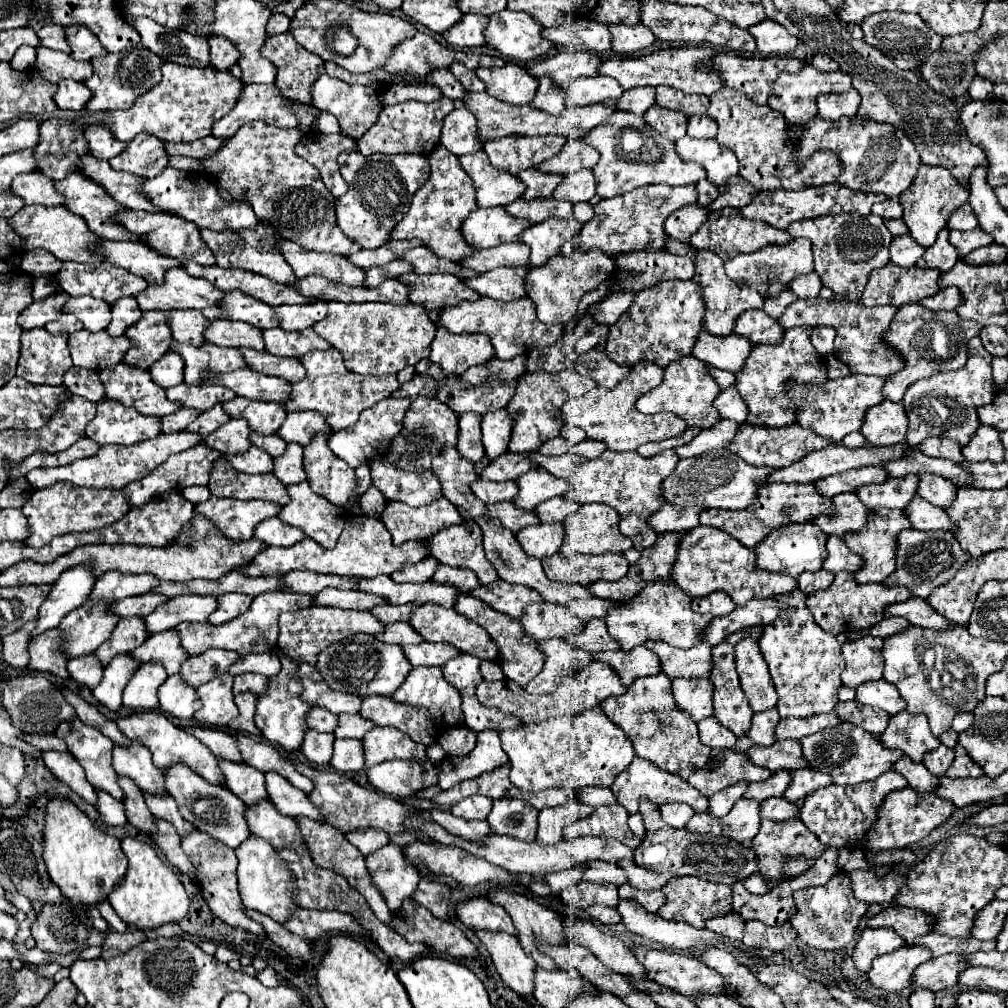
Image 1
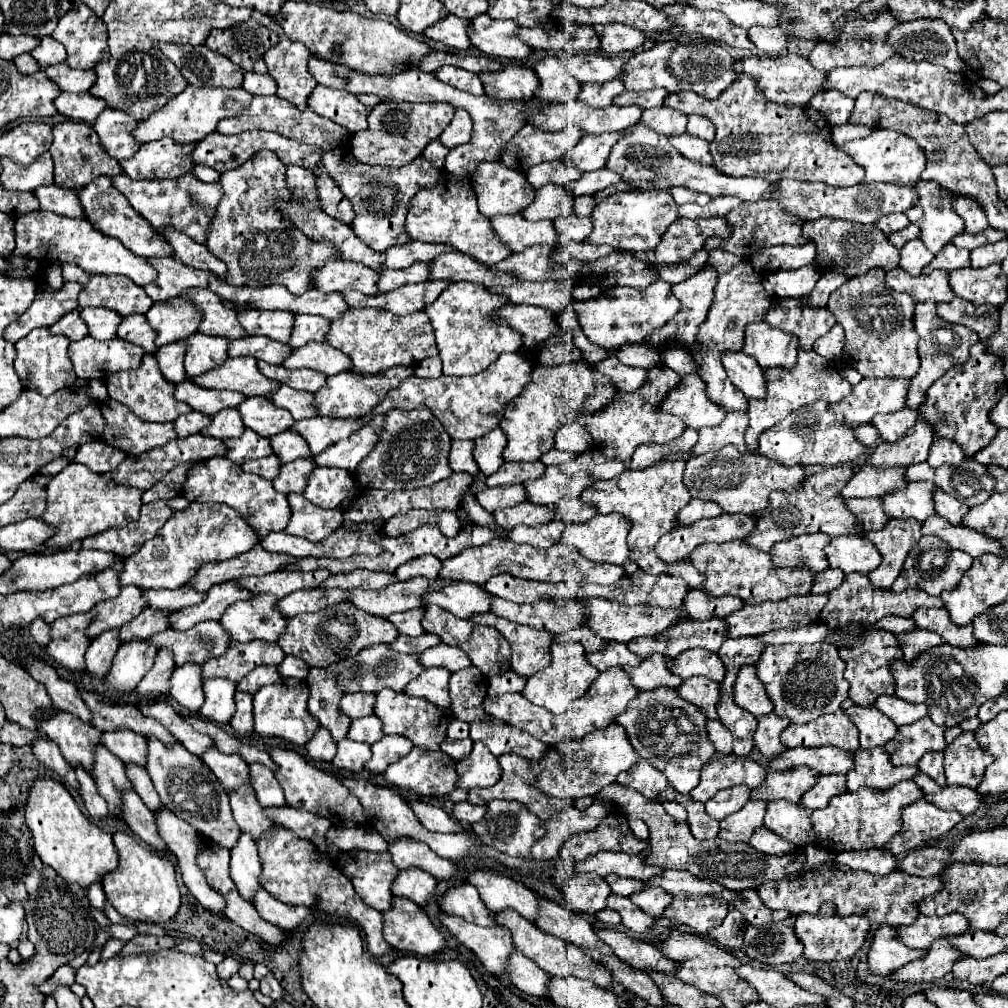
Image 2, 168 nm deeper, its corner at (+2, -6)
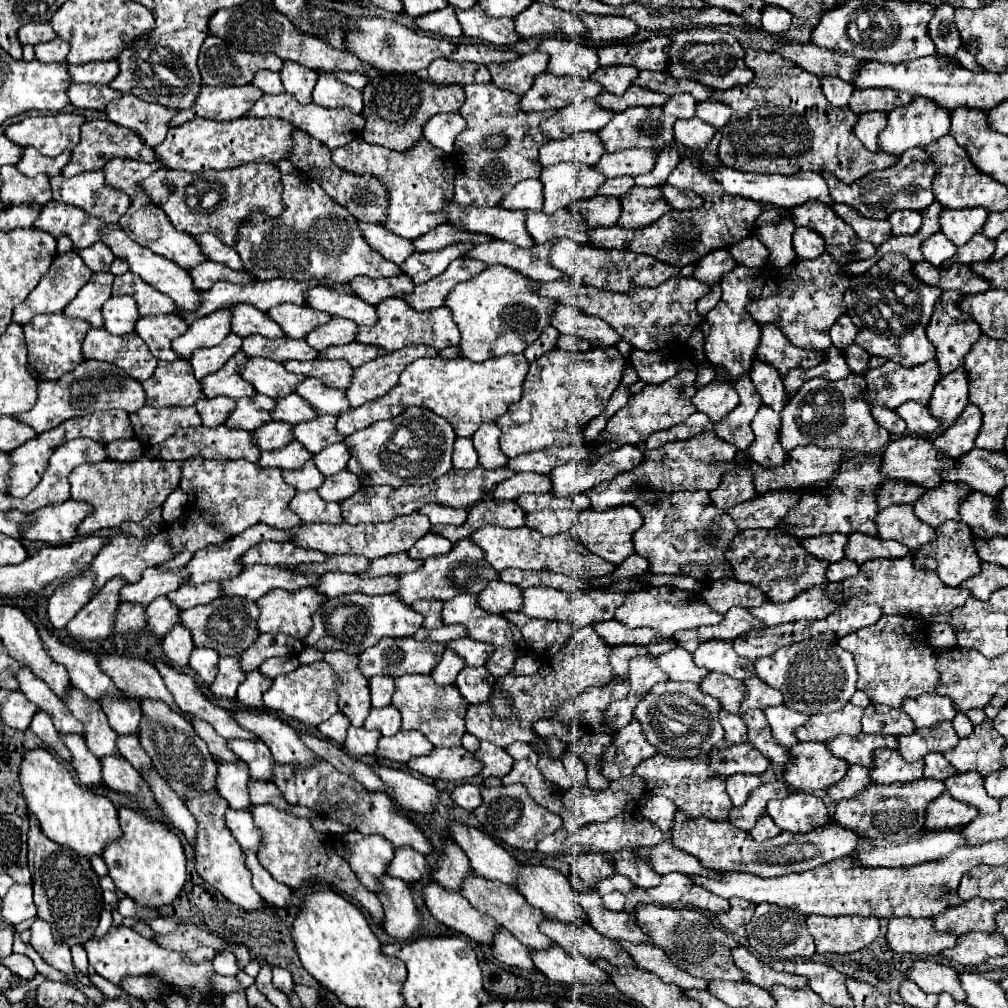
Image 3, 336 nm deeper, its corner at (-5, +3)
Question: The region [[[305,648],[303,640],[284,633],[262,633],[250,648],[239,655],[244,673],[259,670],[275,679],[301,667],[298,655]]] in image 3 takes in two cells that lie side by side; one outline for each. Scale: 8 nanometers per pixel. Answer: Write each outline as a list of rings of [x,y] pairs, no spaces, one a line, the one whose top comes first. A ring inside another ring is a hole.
[[[262,633],[250,648],[239,655],[240,666],[244,673],[259,670],[264,661],[275,658],[300,655],[305,648],[303,640],[295,639],[284,633]]]
[[[284,656],[270,658],[264,661],[264,664],[260,665],[259,671],[262,675],[265,675],[265,677],[274,680],[275,677],[291,673],[291,671],[299,669],[300,667],[301,663],[298,656]]]

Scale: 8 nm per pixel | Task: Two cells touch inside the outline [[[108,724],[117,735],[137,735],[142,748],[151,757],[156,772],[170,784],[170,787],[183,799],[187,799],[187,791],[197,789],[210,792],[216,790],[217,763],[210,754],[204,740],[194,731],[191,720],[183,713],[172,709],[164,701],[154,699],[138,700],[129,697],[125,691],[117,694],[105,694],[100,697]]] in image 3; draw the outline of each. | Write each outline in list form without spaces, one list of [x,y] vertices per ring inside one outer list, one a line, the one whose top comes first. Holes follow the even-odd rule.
[[[122,690],[115,695],[105,694],[99,699],[108,724],[112,726],[117,735],[139,734],[140,703],[141,700],[138,700],[137,697],[129,697]]]
[[[143,699],[140,708],[141,718],[137,736],[142,748],[151,757],[156,772],[183,800],[187,799],[187,791],[190,789],[205,792],[216,790],[215,757],[208,751],[204,740],[194,731],[191,720],[185,718],[183,713],[172,709],[164,701]]]

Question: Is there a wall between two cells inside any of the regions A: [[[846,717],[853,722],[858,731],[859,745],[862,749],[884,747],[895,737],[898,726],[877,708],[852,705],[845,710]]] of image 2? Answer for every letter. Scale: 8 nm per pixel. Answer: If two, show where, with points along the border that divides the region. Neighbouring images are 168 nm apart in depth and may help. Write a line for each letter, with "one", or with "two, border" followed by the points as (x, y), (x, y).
A: one

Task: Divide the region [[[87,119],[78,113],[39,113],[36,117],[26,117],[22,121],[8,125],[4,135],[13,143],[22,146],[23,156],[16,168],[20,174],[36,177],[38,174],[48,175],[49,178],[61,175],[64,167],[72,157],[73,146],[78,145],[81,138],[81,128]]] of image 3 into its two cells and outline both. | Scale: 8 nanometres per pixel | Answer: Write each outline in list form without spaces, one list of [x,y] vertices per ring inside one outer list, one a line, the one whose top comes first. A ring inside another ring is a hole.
[[[39,113],[36,117],[26,117],[22,121],[8,125],[4,135],[13,143],[23,147],[34,147],[38,152],[47,157],[57,157],[66,150],[72,150],[73,146],[78,145],[81,138],[81,128],[87,119],[83,114],[78,113]]]
[[[23,147],[23,156],[16,168],[20,174],[36,177],[38,174],[48,175],[49,178],[61,175],[64,167],[72,157],[71,150],[66,150],[57,157],[47,157],[34,147]]]

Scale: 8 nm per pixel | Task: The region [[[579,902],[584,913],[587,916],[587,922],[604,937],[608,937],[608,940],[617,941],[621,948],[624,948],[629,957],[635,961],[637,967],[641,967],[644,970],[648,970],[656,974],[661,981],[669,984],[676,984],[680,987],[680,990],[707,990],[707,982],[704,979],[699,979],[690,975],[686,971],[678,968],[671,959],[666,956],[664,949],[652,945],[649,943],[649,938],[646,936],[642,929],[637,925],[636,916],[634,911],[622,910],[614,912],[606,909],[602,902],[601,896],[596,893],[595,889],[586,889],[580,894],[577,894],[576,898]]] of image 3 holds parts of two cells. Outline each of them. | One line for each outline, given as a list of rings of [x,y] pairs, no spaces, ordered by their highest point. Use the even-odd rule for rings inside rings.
[[[586,889],[576,898],[584,913],[587,916],[587,922],[608,940],[619,941],[626,940],[632,943],[649,942],[648,936],[637,925],[634,911],[622,910],[614,912],[606,909],[601,896],[595,889]]]
[[[626,940],[617,942],[635,961],[637,967],[656,974],[661,981],[676,984],[680,990],[707,990],[707,982],[690,975],[678,968],[671,959],[666,956],[664,949],[646,943],[632,943]]]

